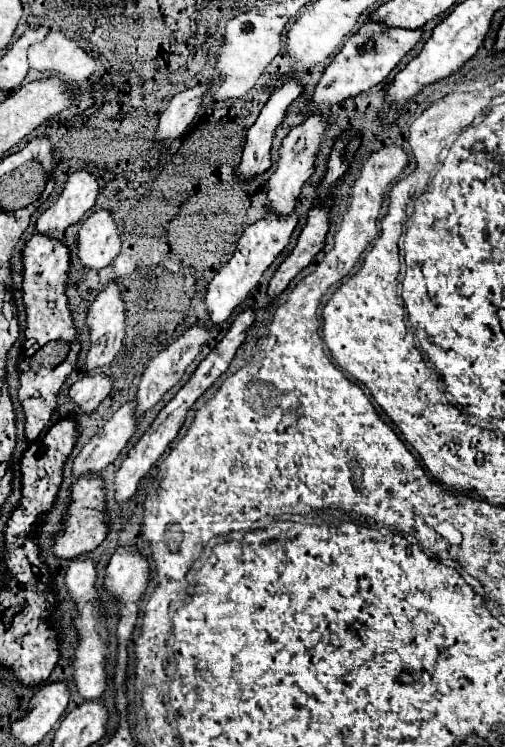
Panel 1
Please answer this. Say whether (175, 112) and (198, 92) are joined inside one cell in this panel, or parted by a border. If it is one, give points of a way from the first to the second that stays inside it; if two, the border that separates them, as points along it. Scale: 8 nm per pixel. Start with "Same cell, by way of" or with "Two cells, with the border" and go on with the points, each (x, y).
Same cell, by way of (177, 103)

